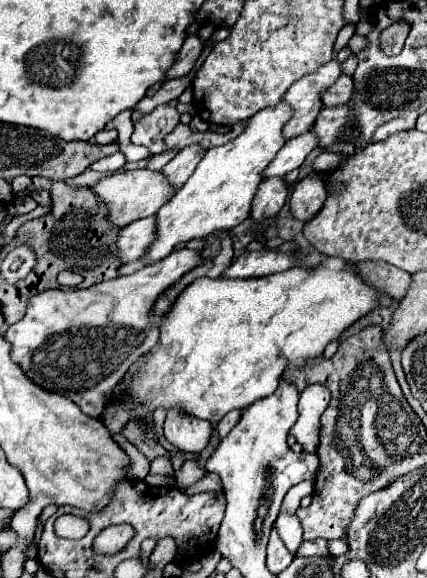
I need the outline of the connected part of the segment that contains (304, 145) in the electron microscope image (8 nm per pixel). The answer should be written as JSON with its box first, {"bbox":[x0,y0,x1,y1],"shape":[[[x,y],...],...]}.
{"bbox":[264,132,318,178],"shape":[[[304,132],[302,136],[294,136],[294,140],[288,140],[282,148],[282,152],[278,152],[278,156],[272,160],[272,164],[266,168],[264,178],[270,176],[284,176],[294,168],[300,168],[302,162],[306,160],[306,156],[318,146],[318,136],[314,136],[314,132]]]}

